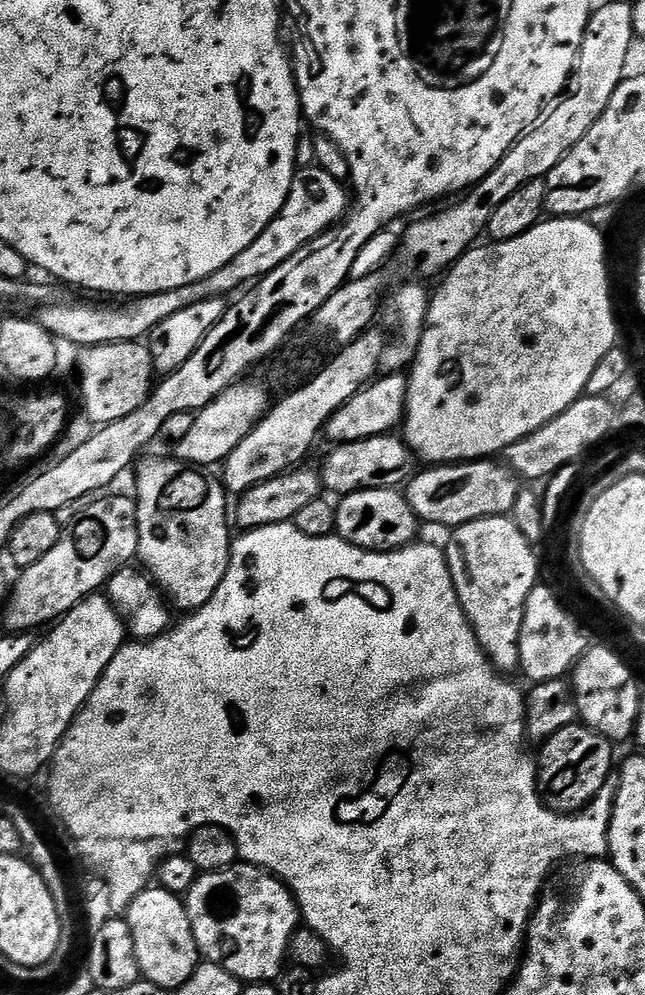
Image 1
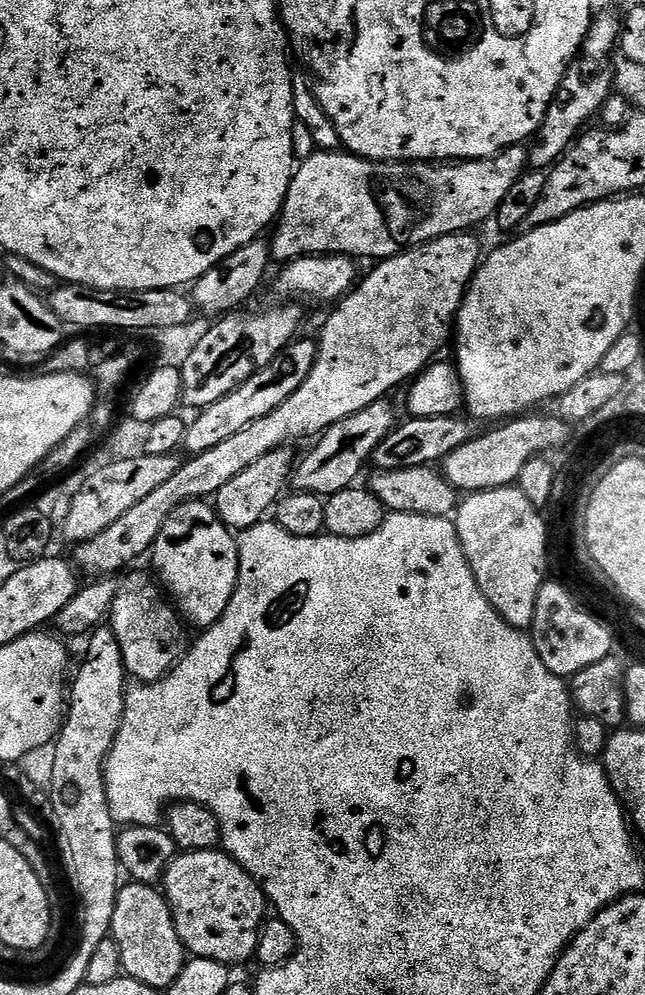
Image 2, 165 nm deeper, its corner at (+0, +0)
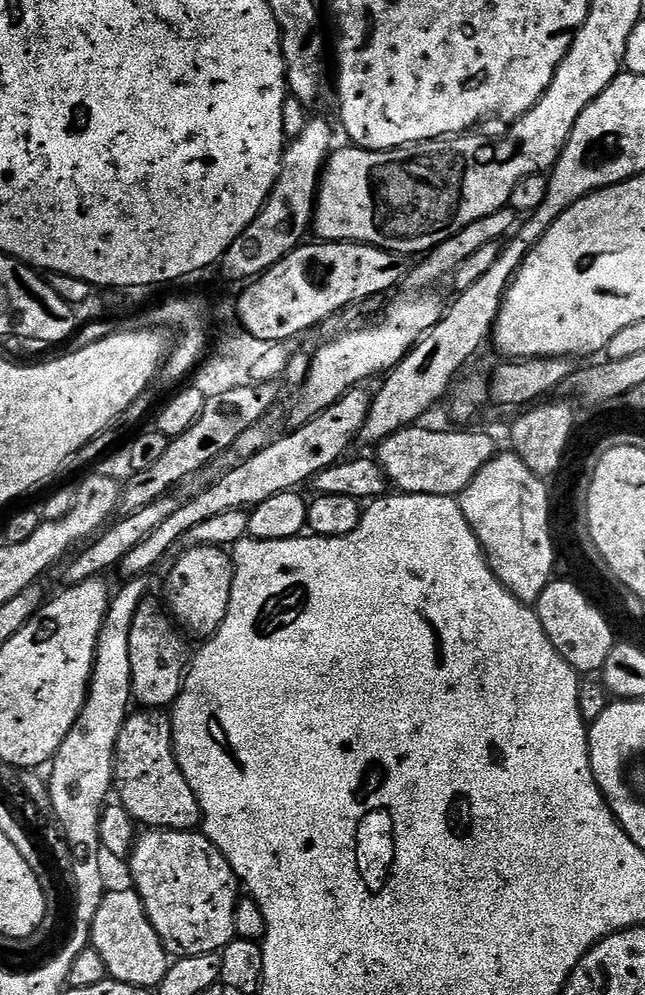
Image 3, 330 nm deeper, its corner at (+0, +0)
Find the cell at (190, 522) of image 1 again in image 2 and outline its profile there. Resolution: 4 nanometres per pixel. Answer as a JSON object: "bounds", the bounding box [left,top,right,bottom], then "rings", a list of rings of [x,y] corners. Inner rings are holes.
{"bounds":[151,499,240,630],"rings":[[[207,499],[188,500],[172,511],[170,518],[166,518],[158,538],[152,543],[151,560],[156,567],[154,572],[163,591],[170,597],[176,612],[189,625],[192,623],[196,630],[203,630],[220,621],[226,606],[230,606],[230,598],[234,598],[240,573],[240,545],[233,529],[220,521],[220,515]]]}

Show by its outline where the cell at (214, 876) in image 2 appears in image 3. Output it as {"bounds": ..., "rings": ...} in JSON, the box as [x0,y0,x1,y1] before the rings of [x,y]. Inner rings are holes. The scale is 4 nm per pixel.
{"bounds":[130,830,238,956],"rings":[[[148,830],[137,839],[136,847],[133,848],[130,857],[130,865],[132,864],[132,880],[134,883],[134,891],[139,894],[144,903],[146,914],[150,918],[150,922],[154,926],[154,930],[164,941],[165,945],[171,946],[173,949],[181,948],[179,951],[186,956],[197,956],[203,952],[220,952],[229,943],[237,939],[236,926],[234,916],[236,914],[236,906],[238,903],[238,895],[236,896],[236,888],[238,889],[238,881],[234,870],[230,866],[230,862],[220,853],[212,843],[208,841],[203,831],[193,830],[191,832],[169,832],[167,830]]]}

